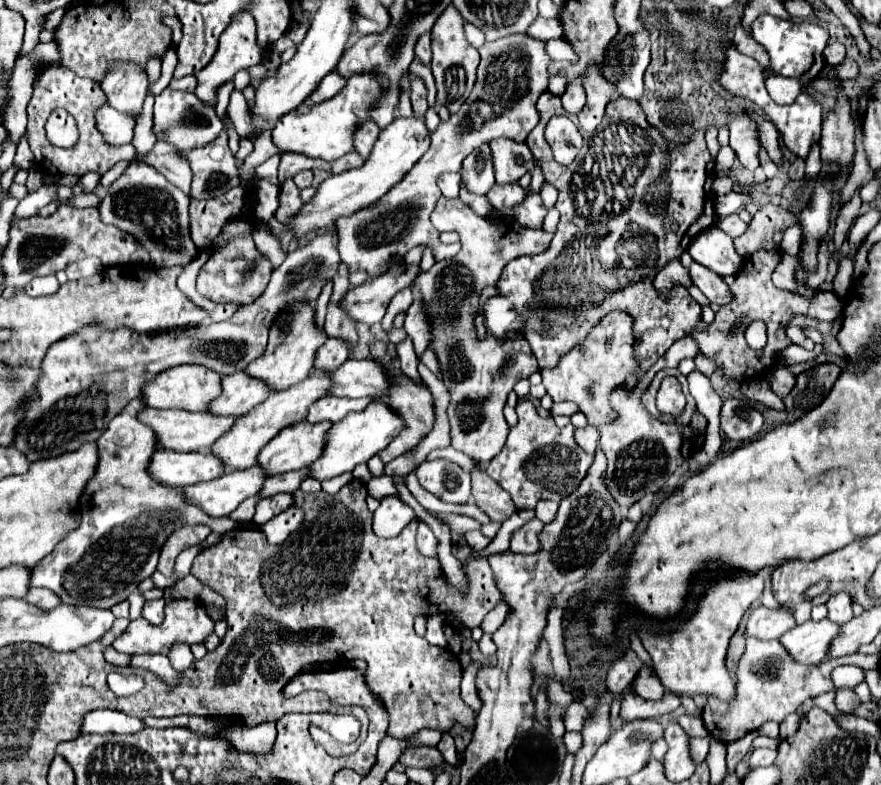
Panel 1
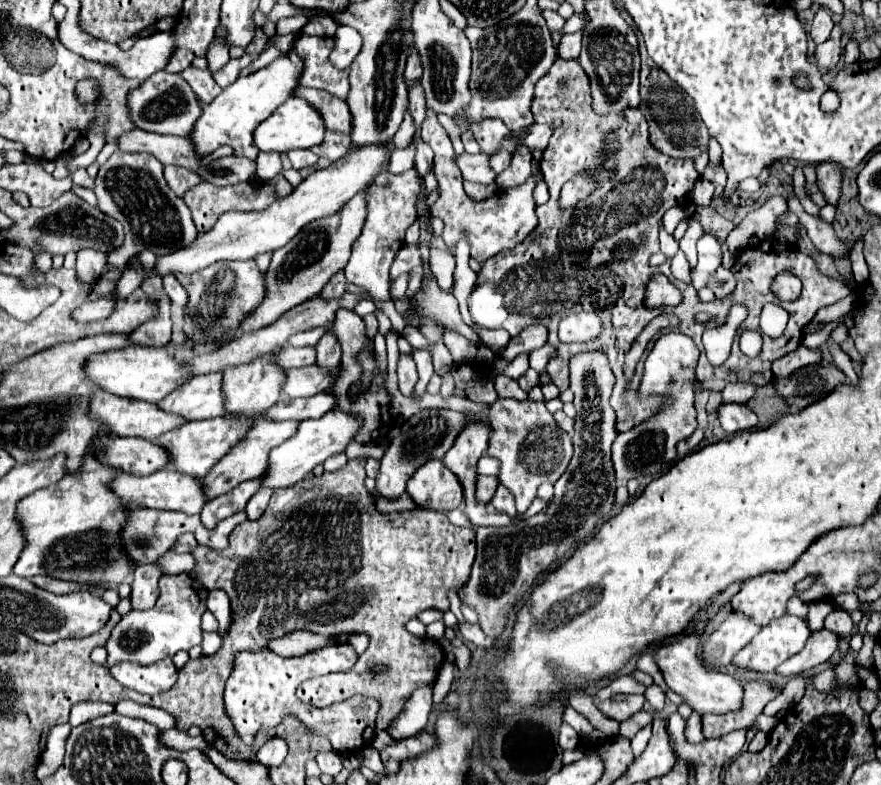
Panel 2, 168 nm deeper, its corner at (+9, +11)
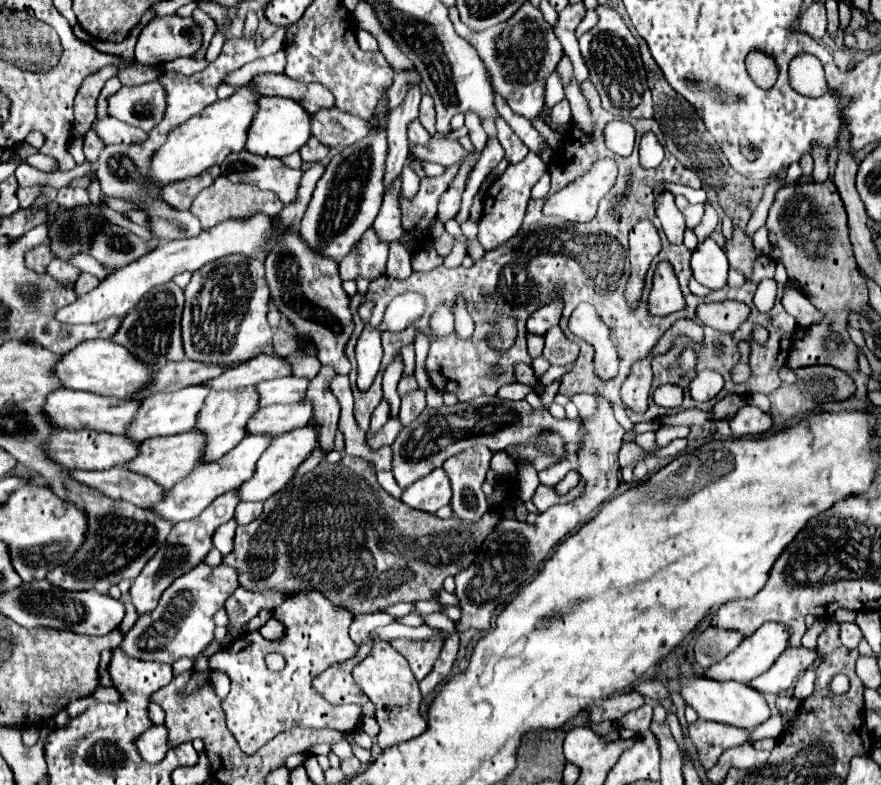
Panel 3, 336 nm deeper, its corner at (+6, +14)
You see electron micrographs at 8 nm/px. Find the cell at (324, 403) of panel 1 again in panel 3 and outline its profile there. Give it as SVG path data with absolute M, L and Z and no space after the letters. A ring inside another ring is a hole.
M310 401L296 405L268 405L258 409L258 413L248 421L248 431L268 435L288 433L288 429L308 425L312 421L312 415L314 409Z

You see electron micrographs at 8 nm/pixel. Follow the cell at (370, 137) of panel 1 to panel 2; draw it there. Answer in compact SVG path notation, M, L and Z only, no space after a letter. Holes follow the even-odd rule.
M297 86L293 96L303 98L309 104L313 104L313 108L317 108L317 112L321 112L321 118L325 120L325 128L349 134L351 112L347 108L347 102L339 100L337 96L331 96L325 90L313 90L313 88L305 88L305 86Z

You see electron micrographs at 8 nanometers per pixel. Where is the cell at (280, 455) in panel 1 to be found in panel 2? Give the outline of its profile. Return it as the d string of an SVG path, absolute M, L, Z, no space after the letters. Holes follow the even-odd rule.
M259 418L257 424L253 424L253 428L243 436L243 440L239 440L235 448L231 448L203 478L199 478L201 486L205 488L205 498L213 500L213 498L229 492L231 488L235 488L237 484L241 484L245 480L259 478L267 468L267 456L269 456L271 448L275 448L277 444L283 444L285 440L289 440L293 436L293 432L297 432L297 426L299 424L295 420L271 422L271 420Z

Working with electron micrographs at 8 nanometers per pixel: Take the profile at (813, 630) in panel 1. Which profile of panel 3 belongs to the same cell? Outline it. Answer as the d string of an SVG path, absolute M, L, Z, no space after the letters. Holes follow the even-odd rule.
M774 621L764 623L754 635L746 637L728 657L724 657L720 663L706 669L706 675L712 677L712 679L720 679L720 681L734 679L734 681L740 681L740 683L750 683L758 675L766 673L774 665L774 661L790 647L790 635L788 633L790 633L788 625L774 623Z

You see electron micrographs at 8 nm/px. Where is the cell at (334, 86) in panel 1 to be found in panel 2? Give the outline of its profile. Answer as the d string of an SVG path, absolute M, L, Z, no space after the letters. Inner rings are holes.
M339 26L335 32L335 54L331 54L331 62L337 68L349 68L355 60L357 52L361 52L361 34L349 26Z

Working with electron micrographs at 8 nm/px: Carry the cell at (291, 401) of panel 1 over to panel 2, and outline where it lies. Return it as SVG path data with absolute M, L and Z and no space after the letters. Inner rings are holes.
M227 414L227 416L209 418L209 420L181 424L181 428L175 428L173 432L167 432L165 436L161 436L161 440L157 440L157 444L169 452L171 464L175 466L177 472L181 472L185 476L201 478L209 472L209 468L213 464L217 464L237 444L237 440L241 440L245 436L245 432L251 426L253 426L253 422L249 422L247 418Z

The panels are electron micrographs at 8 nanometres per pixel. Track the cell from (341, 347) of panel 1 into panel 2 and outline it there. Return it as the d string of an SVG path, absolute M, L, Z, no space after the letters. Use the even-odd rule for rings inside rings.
M285 346L285 348L279 350L279 354L273 358L273 362L281 370L309 366L309 364L315 362L315 348L293 348L293 346Z

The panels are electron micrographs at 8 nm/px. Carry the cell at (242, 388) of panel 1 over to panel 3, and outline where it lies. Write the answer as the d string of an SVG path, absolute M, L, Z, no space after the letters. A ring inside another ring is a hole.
M200 383L200 385L188 385L180 391L172 391L172 393L152 393L142 401L140 407L140 417L136 417L136 425L132 425L132 429L128 429L128 437L132 437L134 441L144 441L148 437L154 435L176 435L176 433L184 433L194 429L196 421L198 421L198 413L204 405L204 399L208 397L210 387Z

